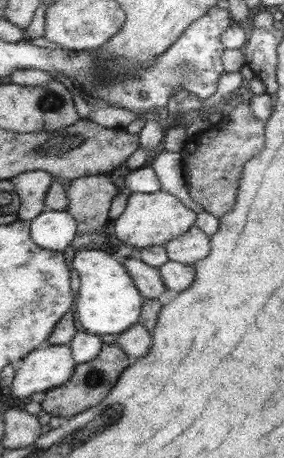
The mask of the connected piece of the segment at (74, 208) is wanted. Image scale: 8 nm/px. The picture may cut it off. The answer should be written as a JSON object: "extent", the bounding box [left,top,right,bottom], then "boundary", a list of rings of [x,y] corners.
{"extent":[65,175,117,235],"boundary":[[[90,175],[71,180],[65,211],[76,221],[76,235],[97,231],[107,221],[107,209],[117,189],[107,177]]]}

